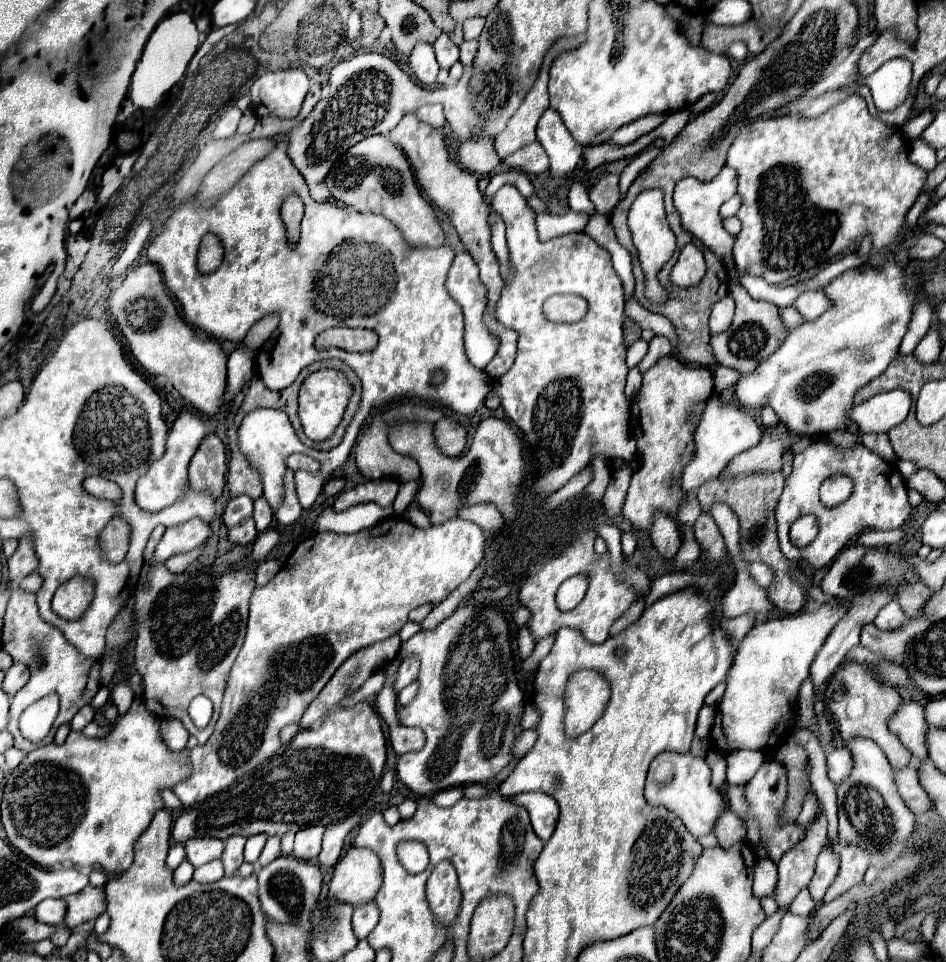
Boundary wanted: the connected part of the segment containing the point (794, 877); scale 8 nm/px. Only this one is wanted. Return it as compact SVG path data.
M821 814L815 824L805 832L805 838L787 852L777 864L779 878L773 892L773 898L779 908L789 908L793 898L805 888L815 872L815 860L821 848L825 846L827 836L827 818Z

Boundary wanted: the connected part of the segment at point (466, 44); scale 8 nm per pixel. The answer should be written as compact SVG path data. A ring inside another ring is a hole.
M463 40L463 44L459 48L461 48L459 62L463 66L469 66L473 62L473 58L475 58L475 52L477 52L477 40Z

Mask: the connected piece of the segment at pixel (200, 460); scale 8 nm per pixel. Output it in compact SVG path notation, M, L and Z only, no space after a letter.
M217 434L207 436L197 448L189 464L189 480L193 488L207 488L217 498L225 486L225 446Z

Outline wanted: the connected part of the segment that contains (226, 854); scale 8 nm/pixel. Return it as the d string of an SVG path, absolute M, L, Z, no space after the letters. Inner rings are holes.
M231 836L225 840L225 850L221 854L221 862L225 866L227 876L233 876L237 872L239 864L243 864L243 846L245 846L243 836Z

